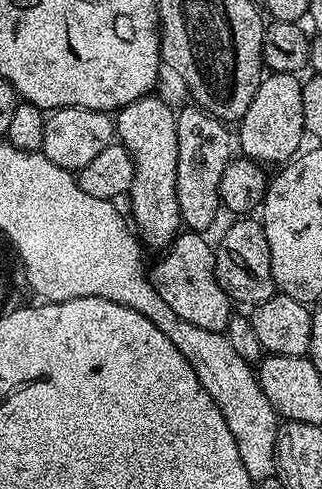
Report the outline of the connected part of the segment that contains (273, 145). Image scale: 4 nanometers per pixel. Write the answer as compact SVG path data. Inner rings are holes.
M267 72L263 76L256 95L242 120L236 125L236 145L242 148L241 156L259 163L278 161L286 163L303 148L302 137L306 133L304 123L303 82L292 73Z

